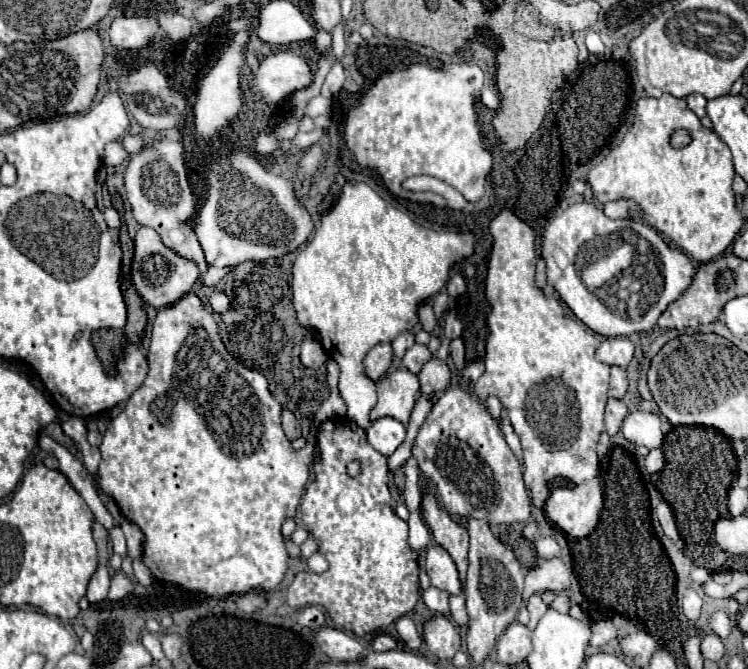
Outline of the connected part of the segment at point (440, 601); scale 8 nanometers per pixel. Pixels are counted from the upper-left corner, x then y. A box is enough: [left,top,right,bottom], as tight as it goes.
[423,586,449,616]

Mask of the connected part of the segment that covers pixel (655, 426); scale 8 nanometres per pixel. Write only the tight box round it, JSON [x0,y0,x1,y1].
[621,410,663,448]

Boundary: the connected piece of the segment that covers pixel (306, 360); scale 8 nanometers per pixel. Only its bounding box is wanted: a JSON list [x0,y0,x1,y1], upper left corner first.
[301,338,327,368]

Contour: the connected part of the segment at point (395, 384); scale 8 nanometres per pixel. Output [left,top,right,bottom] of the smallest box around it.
[369,368,419,426]

